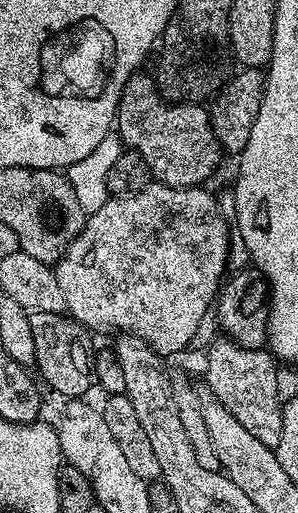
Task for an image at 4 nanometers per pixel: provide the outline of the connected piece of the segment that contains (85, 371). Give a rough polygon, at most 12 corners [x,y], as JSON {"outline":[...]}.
{"outline":[[30,312],[33,366],[66,397],[95,386],[91,332]]}

